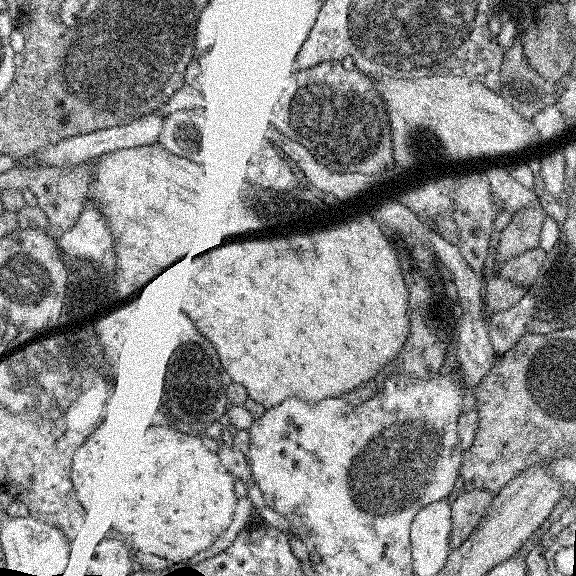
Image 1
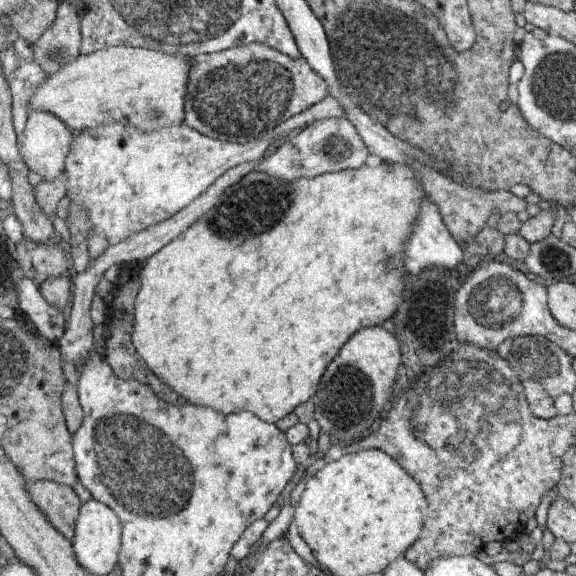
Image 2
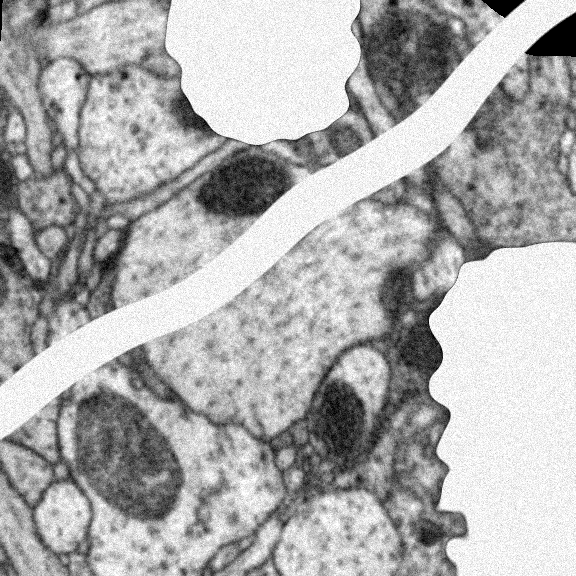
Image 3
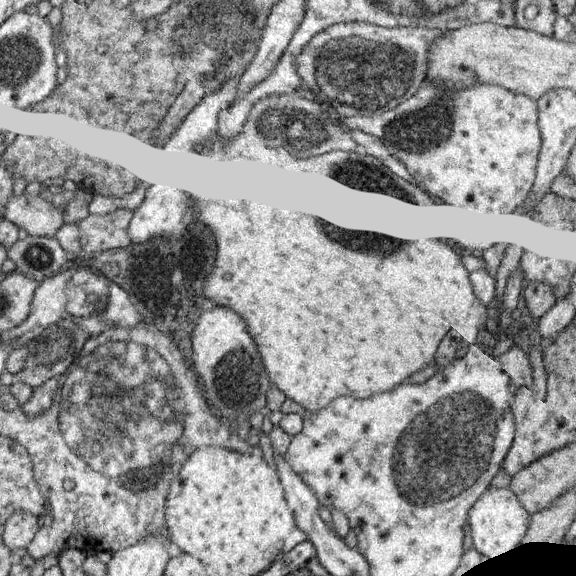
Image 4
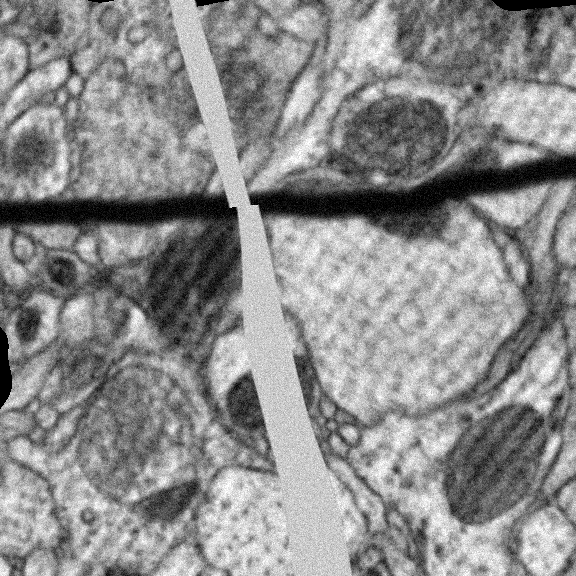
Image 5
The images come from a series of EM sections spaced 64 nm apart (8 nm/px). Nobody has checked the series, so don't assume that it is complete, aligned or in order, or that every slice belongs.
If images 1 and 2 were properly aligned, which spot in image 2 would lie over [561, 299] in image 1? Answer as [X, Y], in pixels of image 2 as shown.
[0, 286]

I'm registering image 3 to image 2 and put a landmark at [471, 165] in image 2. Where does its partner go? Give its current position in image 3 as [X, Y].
[508, 224]

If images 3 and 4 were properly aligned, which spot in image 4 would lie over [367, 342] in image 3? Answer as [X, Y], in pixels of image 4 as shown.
[213, 310]

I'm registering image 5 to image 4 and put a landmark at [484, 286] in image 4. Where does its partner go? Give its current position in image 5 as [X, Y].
[518, 272]

